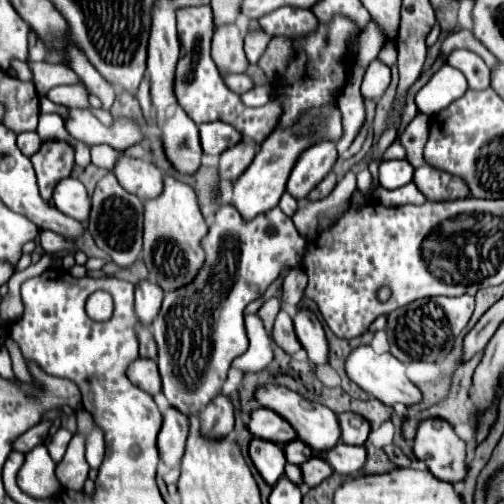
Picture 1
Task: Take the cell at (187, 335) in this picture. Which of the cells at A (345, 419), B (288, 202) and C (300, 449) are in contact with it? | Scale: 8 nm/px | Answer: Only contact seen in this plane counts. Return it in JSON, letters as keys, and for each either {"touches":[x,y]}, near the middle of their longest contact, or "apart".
{"A":"apart","B":{"touches":[283,212]},"C":"apart"}

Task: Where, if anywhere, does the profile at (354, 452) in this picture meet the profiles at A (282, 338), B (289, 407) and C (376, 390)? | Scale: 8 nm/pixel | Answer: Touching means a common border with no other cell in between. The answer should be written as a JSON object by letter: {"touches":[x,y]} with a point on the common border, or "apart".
{"A":"apart","B":{"touches":[326,450]},"C":"apart"}

